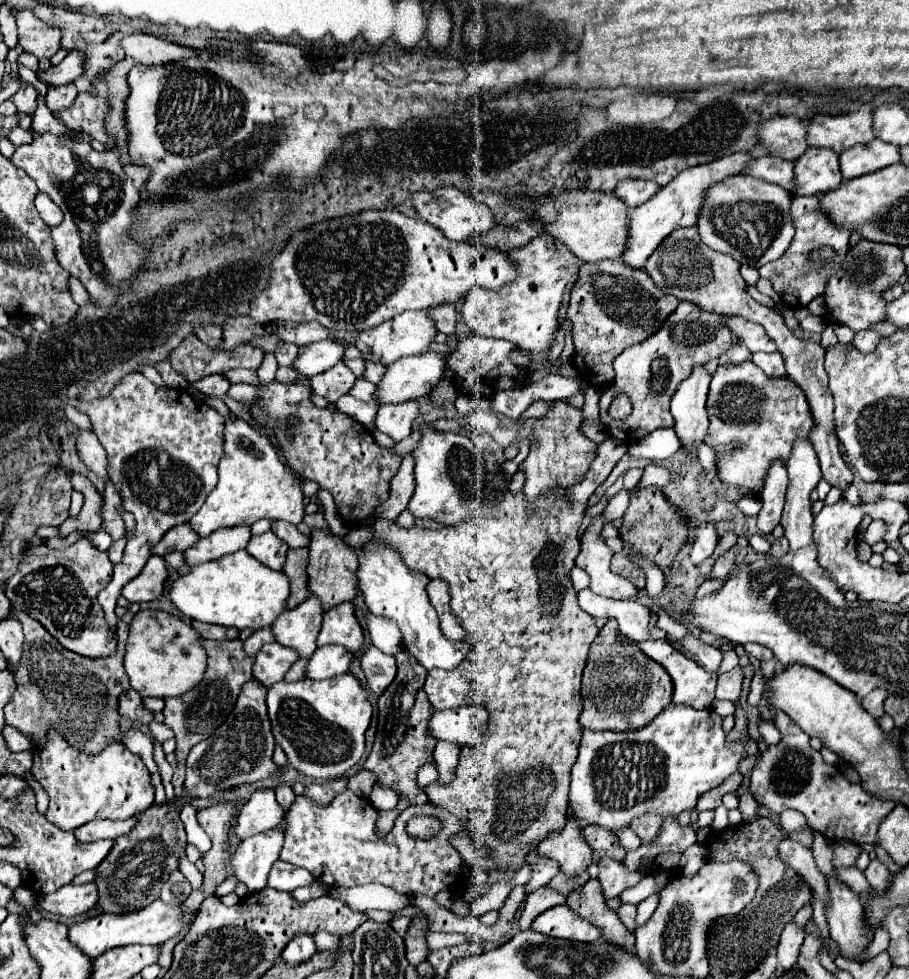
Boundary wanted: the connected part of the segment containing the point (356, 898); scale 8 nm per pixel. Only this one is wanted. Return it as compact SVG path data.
M361 885L361 887L349 887L349 889L333 889L333 897L343 899L349 907L355 907L355 911L369 911L369 909L385 909L385 911L399 911L407 907L411 901L409 897L391 891L383 885Z

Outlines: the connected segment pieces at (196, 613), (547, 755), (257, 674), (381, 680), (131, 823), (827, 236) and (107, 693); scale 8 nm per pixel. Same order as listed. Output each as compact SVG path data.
M245 549L193 567L187 575L175 579L169 589L171 605L191 621L237 629L269 627L275 621L275 615L285 611L287 595L287 577L281 571L275 573L263 567L257 559L247 555Z
M607 437L599 449L597 449L597 457L595 461L591 463L589 471L585 473L583 481L567 491L551 491L543 497L539 497L537 501L533 503L527 503L525 495L523 493L511 493L507 491L501 499L501 503L497 505L497 511L491 513L491 515L477 515L473 517L471 521L467 523L459 523L459 525L453 525L453 527L443 527L443 529L421 529L421 527L409 527L409 529L403 529L399 527L397 523L393 521L385 521L385 519L377 519L373 529L375 529L375 535L377 535L377 543L387 543L391 547L395 547L395 551L403 557L403 561L407 563L409 569L413 571L419 571L431 579L439 577L439 579L445 579L447 585L449 585L449 595L451 595L451 601L449 601L449 607L453 611L453 615L459 619L461 627L465 629L465 643L469 645L469 653L465 655L465 659L461 661L461 665L457 665L455 669L451 671L445 671L445 669L433 669L429 671L427 675L427 681L425 681L425 693L427 697L431 699L431 705L436 710L452 709L463 705L485 705L489 712L488 728L483 737L483 743L481 747L475 747L475 749L463 749L461 755L469 755L467 759L473 759L475 765L479 767L479 775L465 781L465 779L457 779L443 787L439 783L431 783L429 787L425 787L425 793L429 795L431 803L439 805L439 807L445 807L451 815L455 815L461 823L461 827L467 831L469 839L481 847L481 849L487 849L487 857L495 863L493 867L497 869L503 869L503 871L515 871L519 869L523 863L525 863L525 857L531 849L535 849L549 833L559 833L563 829L563 825L567 823L567 807L569 807L569 801L567 801L567 791L569 791L569 775L571 775L571 767L573 763L577 761L577 747L579 747L579 741L581 741L581 733L583 733L583 727L579 725L579 715L583 711L583 699L581 699L581 675L583 675L583 667L585 667L585 661L587 661L587 653L589 653L589 647L593 643L593 639L597 637L599 629L595 627L595 619L585 613L579 605L577 605L577 593L571 585L571 579L569 579L569 571L573 569L575 565L575 557L579 555L579 527L581 527L581 521L583 521L583 515L585 515L585 507L587 507L587 501L589 497L593 495L593 491L609 477L609 473L613 471L613 467L617 465L617 461L627 453L627 445L625 443L619 443L617 439L611 439Z
M267 643L255 655L253 663L253 679L263 687L271 687L273 683L281 681L289 667L297 661L295 651L289 647L281 647L279 643Z
M369 647L363 655L361 655L361 669L365 673L365 681L367 687L375 693L375 695L383 695L383 691L391 685L391 681L397 675L397 667L395 667L395 657L387 655L383 651L379 651L377 647Z
M129 817L125 821L103 821L97 819L95 823L87 823L79 829L75 829L75 839L81 843L93 843L99 839L117 839L121 835L127 835L137 823L137 817Z
M819 193L817 195L807 195L807 197L793 197L793 203L791 203L791 217L793 217L793 225L795 225L795 237L789 245L789 249L777 259L777 261L771 261L767 265L763 265L758 269L759 275L762 278L768 279L773 286L773 289L781 295L781 299L789 305L789 307L807 307L815 297L823 295L825 287L827 287L827 281L829 277L839 269L839 263L827 263L825 267L815 267L811 263L811 253L815 249L821 249L821 247L831 247L835 251L835 255L839 259L845 257L847 249L849 249L849 231L843 231L839 227L835 227L819 209L817 209L817 203L819 203Z
M11 609L7 617L13 617L23 625L25 641L23 655L13 667L17 689L5 705L5 723L33 735L37 747L43 747L47 727L51 725L59 727L71 745L81 747L81 751L87 753L101 751L107 747L109 739L121 739L117 707L119 695L129 689L127 673L123 669L129 627L121 625L121 641L113 655L105 659L87 659L75 655L73 651L65 651L65 647L59 645L59 641L51 637L49 631L43 629L41 623L31 619L27 613Z

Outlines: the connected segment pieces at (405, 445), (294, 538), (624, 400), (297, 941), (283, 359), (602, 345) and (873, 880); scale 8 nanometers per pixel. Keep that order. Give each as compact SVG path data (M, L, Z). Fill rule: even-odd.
M411 433L411 437L407 437L407 439L403 439L403 441L399 441L395 447L393 447L393 451L395 451L395 455L399 457L399 459L403 459L407 453L411 453L413 449L415 449L415 443L417 443L417 439L419 439L419 433Z
M273 521L273 529L271 529L283 543L287 543L289 547L307 547L309 545L309 537L299 533L295 525L291 523L283 523L283 521Z
M617 395L609 407L609 415L613 419L625 419L631 413L631 401L627 395Z
M301 933L301 935L295 935L287 943L281 957L287 959L287 963L303 963L303 959L309 959L315 951L317 951L317 947L315 947L313 937L309 933Z
M281 341L281 345L277 345L277 349L275 349L275 357L277 357L279 365L287 365L289 367L293 363L293 359L297 357L297 347L291 345L291 343L283 343Z
M605 259L599 263L583 263L579 279L571 289L571 303L567 311L573 323L573 367L587 367L587 381L591 385L601 385L603 389L611 387L615 379L615 357L623 349L657 333L663 321L677 309L677 303L679 301L673 295L663 295L645 271L635 271L623 261Z
M879 859L871 861L869 867L867 867L863 873L865 873L869 885L873 887L873 891L879 893L879 895L881 895L881 893L887 889L887 885L891 883L891 873L889 873L889 869L883 865Z

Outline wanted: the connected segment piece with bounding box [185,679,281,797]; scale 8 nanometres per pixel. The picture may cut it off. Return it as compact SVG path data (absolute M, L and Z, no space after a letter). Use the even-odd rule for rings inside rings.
M253 679L245 683L235 709L225 719L225 723L205 741L197 743L187 757L187 781L185 791L195 797L211 797L217 791L235 789L239 785L249 785L267 777L277 777L281 769L271 761L273 755L273 735L265 705L267 689L259 687Z

